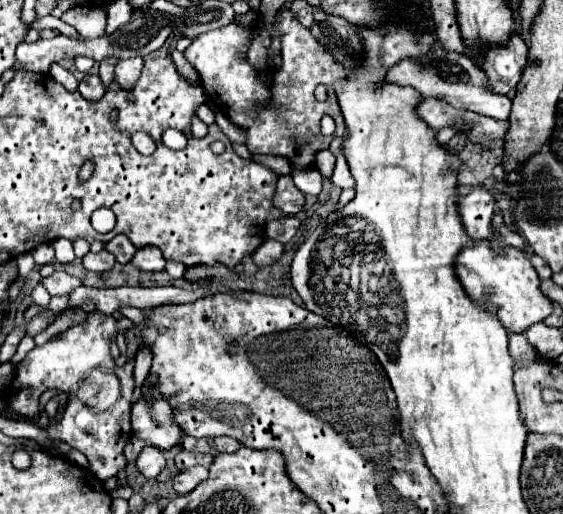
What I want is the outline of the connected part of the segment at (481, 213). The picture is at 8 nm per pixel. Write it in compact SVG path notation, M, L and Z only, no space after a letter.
M475 187L459 201L459 215L473 241L483 241L491 235L491 219L495 211L495 197L485 187Z

